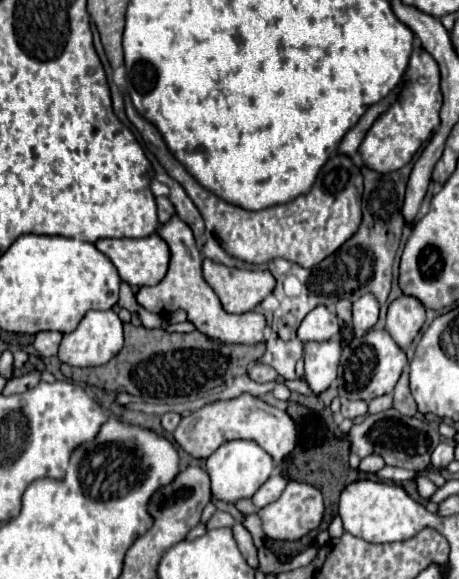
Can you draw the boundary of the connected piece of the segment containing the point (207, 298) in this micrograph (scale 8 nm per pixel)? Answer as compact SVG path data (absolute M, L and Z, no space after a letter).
M172 216L156 232L164 238L164 242L170 248L170 266L168 266L166 276L156 286L138 290L138 294L136 294L138 304L154 314L168 314L172 310L184 310L188 314L188 322L192 322L196 326L196 330L200 330L208 338L216 338L224 344L262 342L264 326L266 326L264 316L258 312L244 312L244 314L224 312L218 296L202 278L202 258L200 258L200 252L196 248L196 242L194 242L194 236L192 236L192 230L188 228L188 224L184 224L178 216Z

